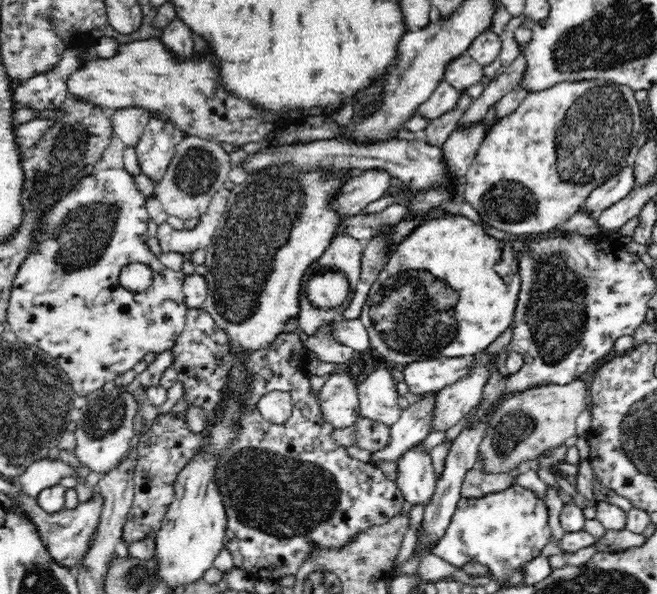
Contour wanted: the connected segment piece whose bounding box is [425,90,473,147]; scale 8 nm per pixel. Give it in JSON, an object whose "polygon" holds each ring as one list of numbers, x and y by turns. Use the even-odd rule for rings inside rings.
{"polygon":[[459,90,461,95,458,99,455,109,441,114,438,118,431,120,427,127,426,143,430,145,440,146,445,143,445,140,456,130,458,120,462,118,462,114,468,110,468,106,472,104,473,98,466,94,465,90]]}

